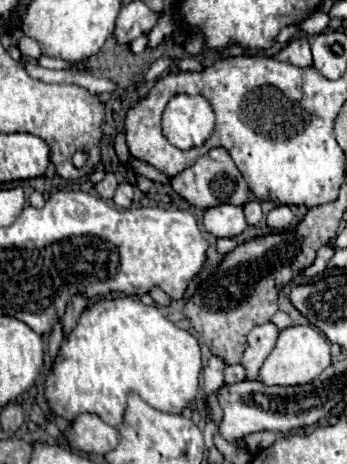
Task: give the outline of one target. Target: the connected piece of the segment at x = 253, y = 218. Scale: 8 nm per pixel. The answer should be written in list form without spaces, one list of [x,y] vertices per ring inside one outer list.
[[[251,200],[251,202],[247,202],[243,208],[245,208],[245,212],[247,212],[247,222],[249,222],[251,226],[257,226],[257,224],[261,222],[261,218],[263,218],[259,202],[257,202],[257,200]]]

